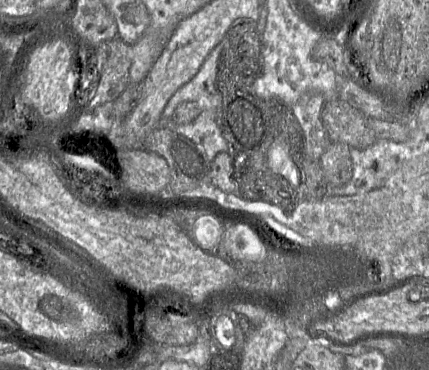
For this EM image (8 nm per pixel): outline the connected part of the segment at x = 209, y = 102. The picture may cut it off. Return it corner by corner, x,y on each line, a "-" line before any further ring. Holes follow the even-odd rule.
227,36
211,50
197,74
171,96
162,112
161,126
158,126
173,130
177,134
195,143
198,148
203,149
209,161
212,161
218,153
227,152
228,150
227,142
221,130
222,97
216,88
219,59
223,48
226,47
228,47
-
186,101
197,103
201,108
201,112
191,123
183,125
176,124
173,122
174,111
179,104

